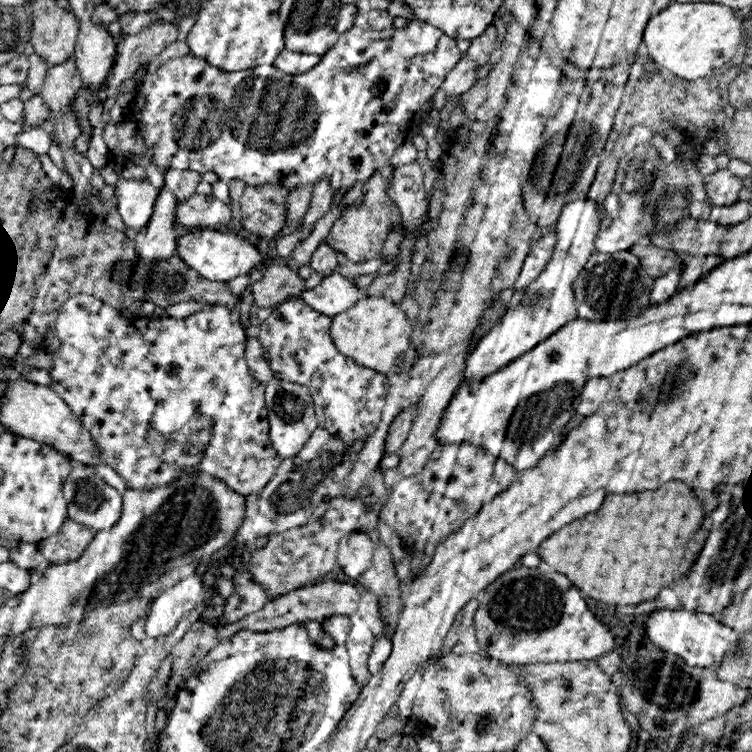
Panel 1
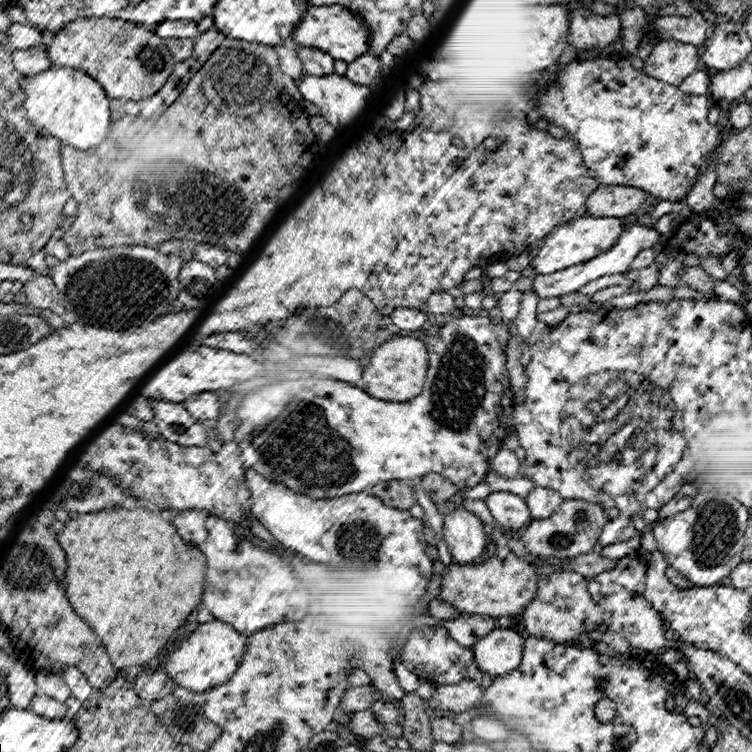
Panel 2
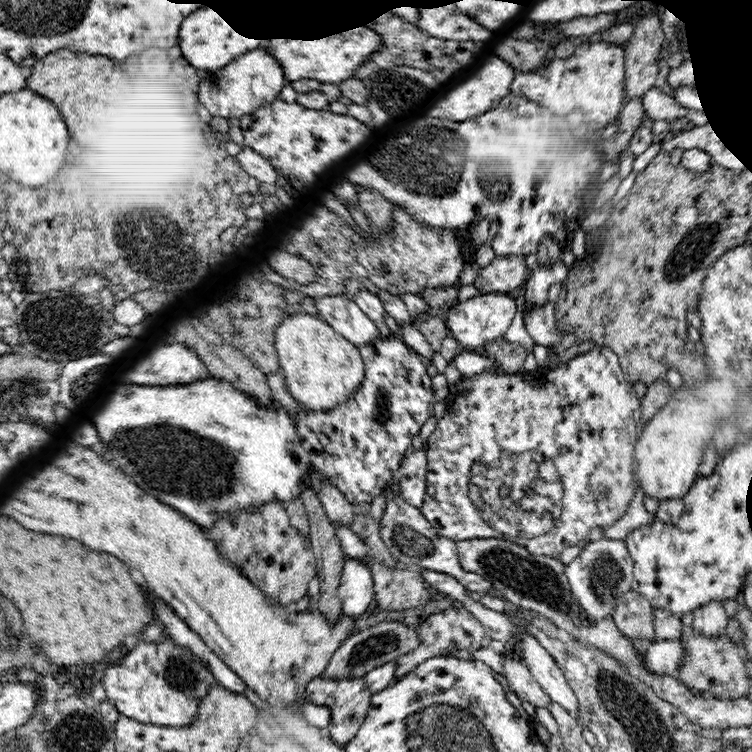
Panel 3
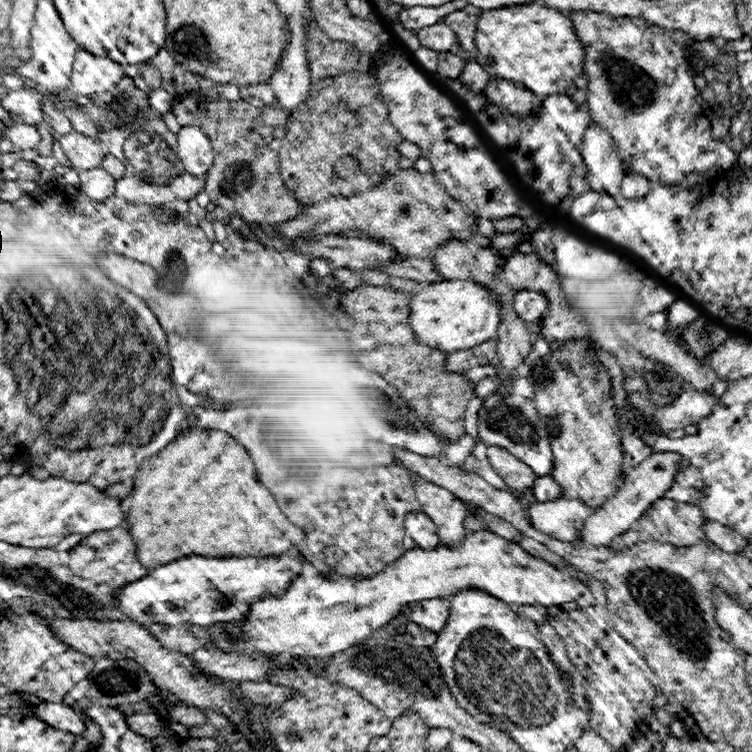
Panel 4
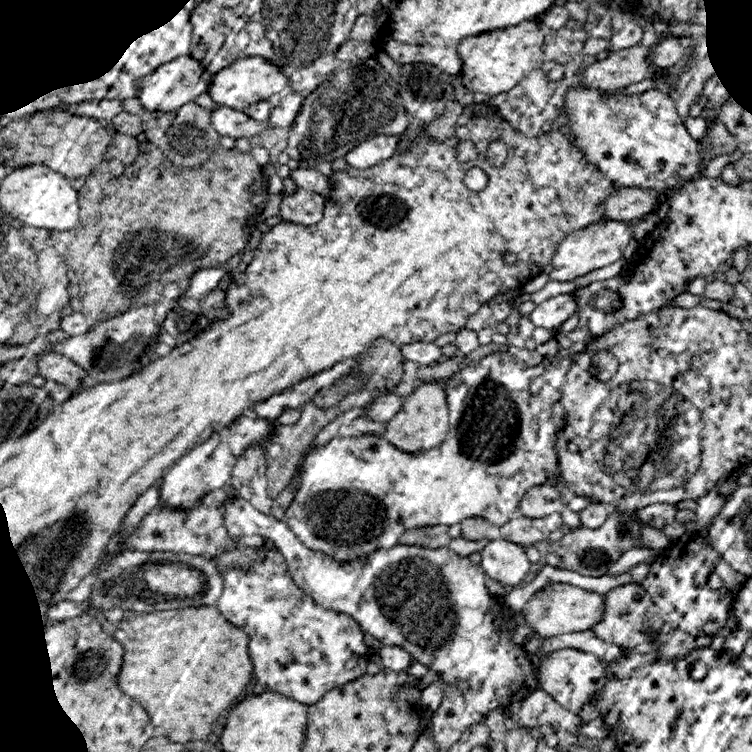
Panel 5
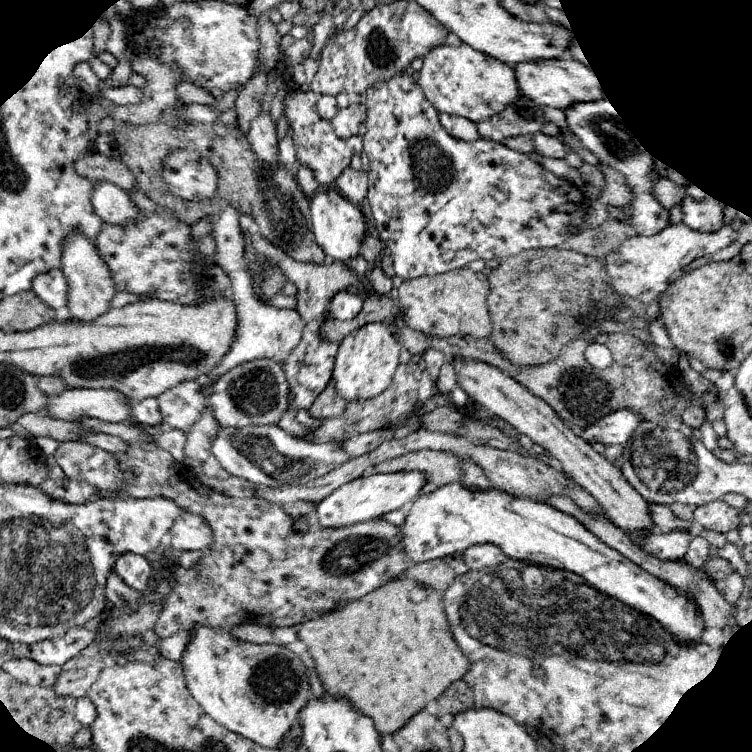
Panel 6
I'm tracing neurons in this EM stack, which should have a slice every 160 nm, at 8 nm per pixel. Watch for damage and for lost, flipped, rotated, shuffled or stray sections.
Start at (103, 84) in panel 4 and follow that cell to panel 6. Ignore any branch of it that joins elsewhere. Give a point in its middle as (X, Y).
(749, 437)

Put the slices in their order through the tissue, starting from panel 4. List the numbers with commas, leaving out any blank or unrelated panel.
4, 6, 1, 3, 2, 5

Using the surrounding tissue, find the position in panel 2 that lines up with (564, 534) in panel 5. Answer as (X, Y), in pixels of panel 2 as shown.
(522, 512)

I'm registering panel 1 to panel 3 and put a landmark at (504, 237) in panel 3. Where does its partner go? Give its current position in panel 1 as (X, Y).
(189, 176)

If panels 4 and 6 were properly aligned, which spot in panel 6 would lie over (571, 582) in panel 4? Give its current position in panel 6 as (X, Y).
(57, 433)

